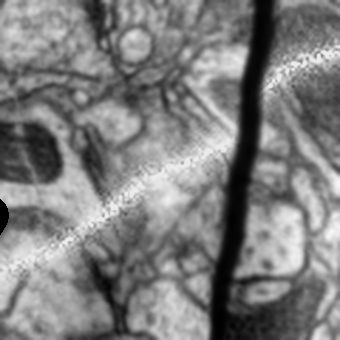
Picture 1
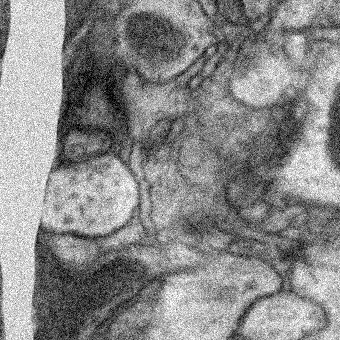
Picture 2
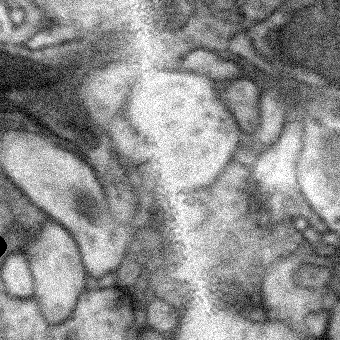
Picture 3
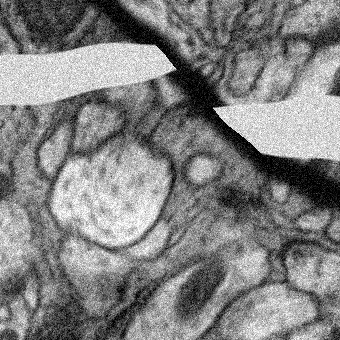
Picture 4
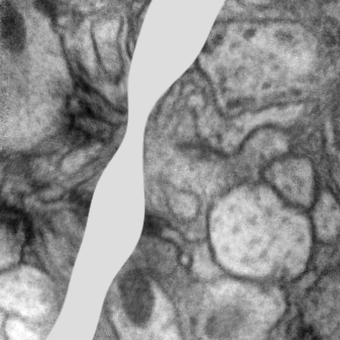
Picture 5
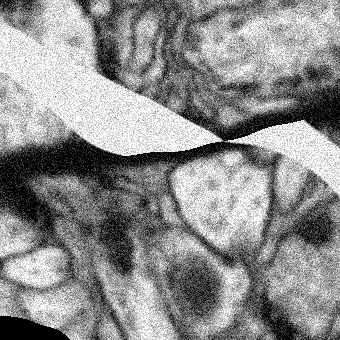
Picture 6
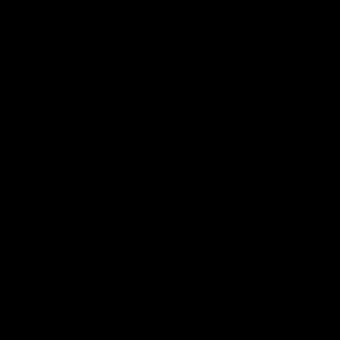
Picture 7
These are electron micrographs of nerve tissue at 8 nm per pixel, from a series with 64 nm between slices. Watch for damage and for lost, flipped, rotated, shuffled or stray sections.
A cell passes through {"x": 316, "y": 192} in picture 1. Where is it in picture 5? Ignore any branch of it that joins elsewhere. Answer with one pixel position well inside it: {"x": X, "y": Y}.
{"x": 327, "y": 217}

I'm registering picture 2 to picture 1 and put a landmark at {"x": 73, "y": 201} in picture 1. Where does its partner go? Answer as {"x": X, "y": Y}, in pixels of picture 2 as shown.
{"x": 311, "y": 184}

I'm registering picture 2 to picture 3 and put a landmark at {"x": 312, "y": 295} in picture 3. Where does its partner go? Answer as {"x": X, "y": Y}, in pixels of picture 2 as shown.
{"x": 265, "y": 51}

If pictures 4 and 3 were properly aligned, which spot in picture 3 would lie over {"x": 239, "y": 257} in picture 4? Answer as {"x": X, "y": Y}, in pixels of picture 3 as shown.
{"x": 106, "y": 237}

